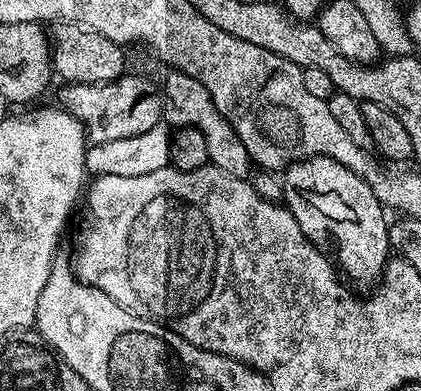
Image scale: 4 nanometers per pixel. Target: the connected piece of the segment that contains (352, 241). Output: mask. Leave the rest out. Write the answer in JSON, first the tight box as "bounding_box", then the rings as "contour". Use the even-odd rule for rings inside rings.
{"bounding_box":[283,157,391,282],"contour":[[[306,157],[303,161],[294,161],[288,169],[284,170],[283,177],[285,177],[283,204],[291,211],[291,215],[295,215],[303,235],[307,235],[307,239],[318,249],[332,254],[340,272],[346,278],[349,276],[353,281],[376,282],[391,255],[390,222],[385,221],[386,210],[375,199],[375,193],[371,191],[368,183],[359,175],[355,175],[355,171],[343,167],[343,163],[330,157]]]}

